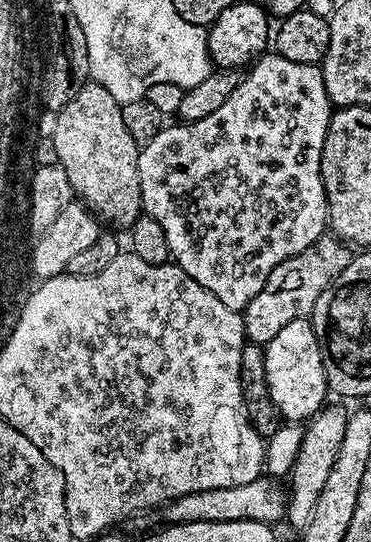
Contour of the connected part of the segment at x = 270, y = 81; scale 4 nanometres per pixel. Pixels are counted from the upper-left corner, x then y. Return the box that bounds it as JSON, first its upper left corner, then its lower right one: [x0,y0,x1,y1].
[138,51,332,310]

